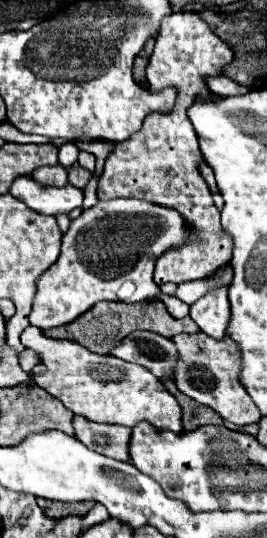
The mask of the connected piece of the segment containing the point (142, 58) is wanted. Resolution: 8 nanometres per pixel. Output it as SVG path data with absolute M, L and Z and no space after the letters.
M141 52L137 58L135 58L135 64L133 64L133 76L137 80L137 84L141 86L147 86L147 80L145 80L145 66L149 62L149 56L145 52Z

